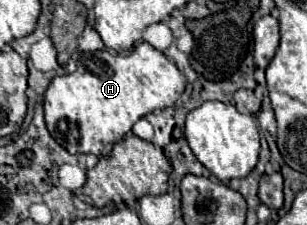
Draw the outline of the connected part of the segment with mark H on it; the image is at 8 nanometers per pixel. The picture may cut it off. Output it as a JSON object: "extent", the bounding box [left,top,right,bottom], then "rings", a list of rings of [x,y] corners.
{"extent":[45,42,185,154],"rings":[[[139,42],[129,54],[115,54],[107,50],[99,52],[81,52],[77,70],[73,74],[55,76],[45,92],[45,122],[51,136],[69,152],[69,154],[95,154],[111,146],[115,140],[131,132],[133,124],[157,108],[169,108],[185,90],[185,76],[179,68],[165,58],[163,52],[155,50],[147,42]]]}

